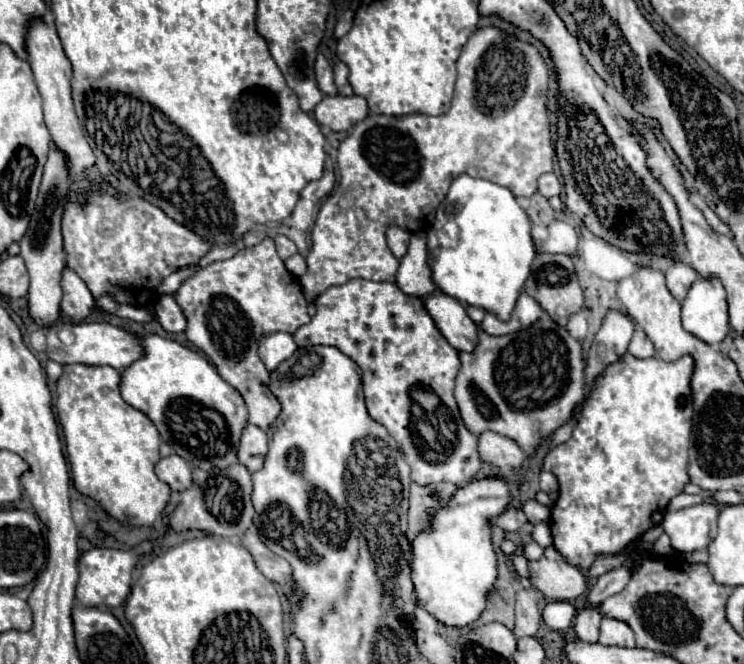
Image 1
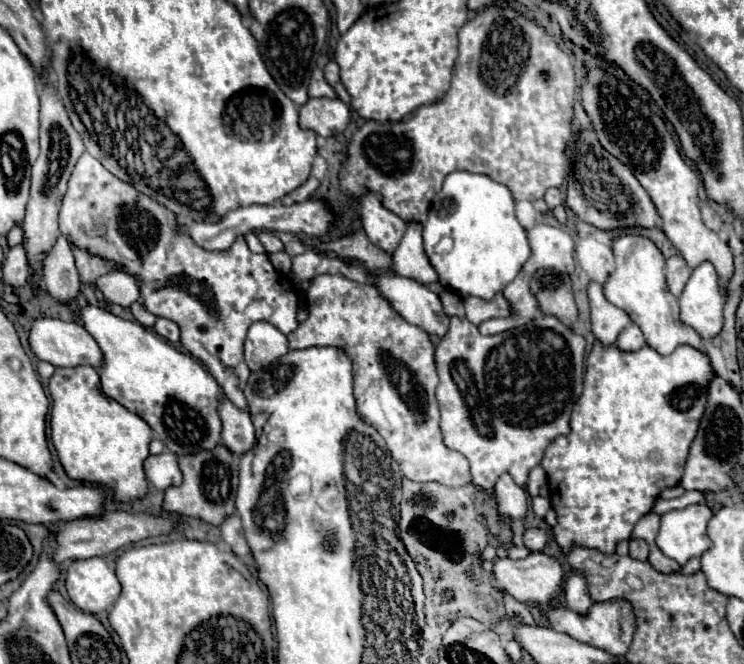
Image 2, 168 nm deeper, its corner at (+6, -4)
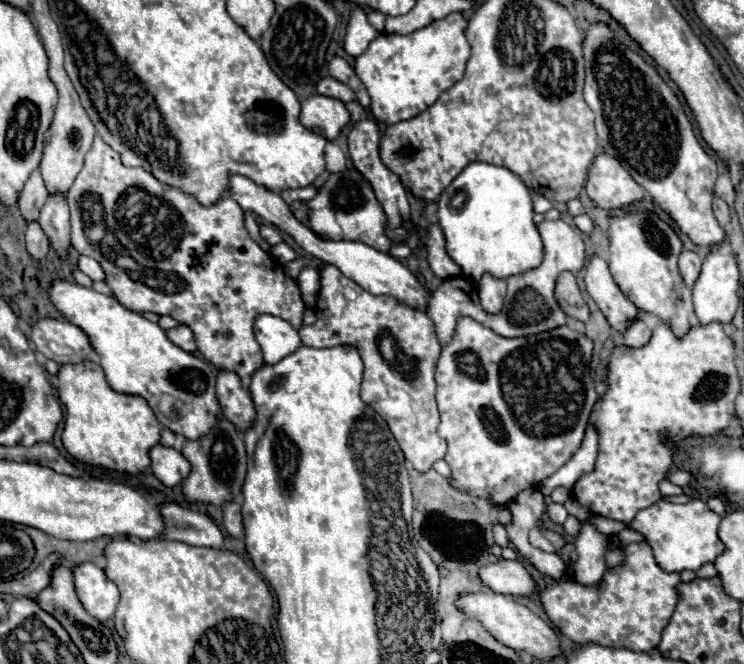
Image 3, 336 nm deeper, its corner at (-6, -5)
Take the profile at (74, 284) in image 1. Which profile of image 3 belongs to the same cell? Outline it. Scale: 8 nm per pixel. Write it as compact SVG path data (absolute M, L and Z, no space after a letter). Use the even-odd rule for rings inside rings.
M62 193L48 195L40 211L38 223L48 235L52 247L64 257L66 249L70 247L70 221L68 221L68 203Z

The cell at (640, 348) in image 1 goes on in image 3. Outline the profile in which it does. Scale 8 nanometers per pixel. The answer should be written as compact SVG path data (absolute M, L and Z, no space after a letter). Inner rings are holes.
M636 321L634 325L630 325L630 329L624 335L624 345L626 347L642 347L648 343L648 339L652 337L652 329L644 323L644 321Z

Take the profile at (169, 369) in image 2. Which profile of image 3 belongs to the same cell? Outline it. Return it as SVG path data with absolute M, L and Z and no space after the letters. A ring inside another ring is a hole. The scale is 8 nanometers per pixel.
M54 279L48 287L48 295L52 305L72 325L80 327L88 335L104 369L106 381L114 391L142 395L152 407L156 419L186 439L200 439L212 429L220 415L220 405L214 391L216 375L208 361L176 347L158 323L126 309L116 297L102 295L90 287L64 279Z

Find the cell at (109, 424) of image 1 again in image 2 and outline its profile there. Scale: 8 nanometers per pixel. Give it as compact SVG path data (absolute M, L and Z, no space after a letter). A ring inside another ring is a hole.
M56 368L48 391L52 400L52 444L68 478L108 488L114 502L128 504L144 498L148 492L148 480L142 464L150 456L148 446L152 440L152 428L138 414L102 394L96 368Z

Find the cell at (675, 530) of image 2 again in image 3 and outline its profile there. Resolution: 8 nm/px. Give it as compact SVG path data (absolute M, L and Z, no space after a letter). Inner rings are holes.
M660 499L658 503L642 509L630 523L620 523L608 517L592 517L590 523L594 523L598 531L606 535L616 535L622 529L638 531L652 547L656 563L660 563L660 567L664 567L664 571L668 573L672 571L680 573L684 569L698 571L704 563L712 563L724 551L724 543L718 539L720 517L714 511L710 511L708 505L700 499L690 499L684 505L676 505Z

